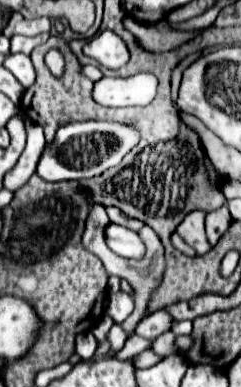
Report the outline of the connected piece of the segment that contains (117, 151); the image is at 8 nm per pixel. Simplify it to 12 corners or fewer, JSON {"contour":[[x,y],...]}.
{"contour":[[69,121],[45,147],[45,181],[89,179],[141,141],[117,121]]}

